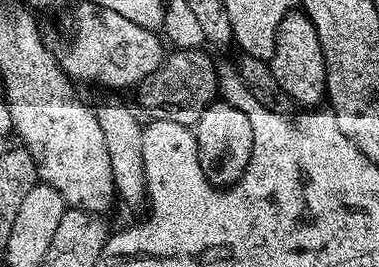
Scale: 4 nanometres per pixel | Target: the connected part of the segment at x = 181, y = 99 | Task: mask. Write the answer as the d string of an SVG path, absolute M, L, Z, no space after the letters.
M206 49L175 50L168 53L163 63L137 85L139 106L151 113L150 117L164 122L176 122L194 128L201 120L201 112L216 101L219 90L219 74L215 62L206 54Z

